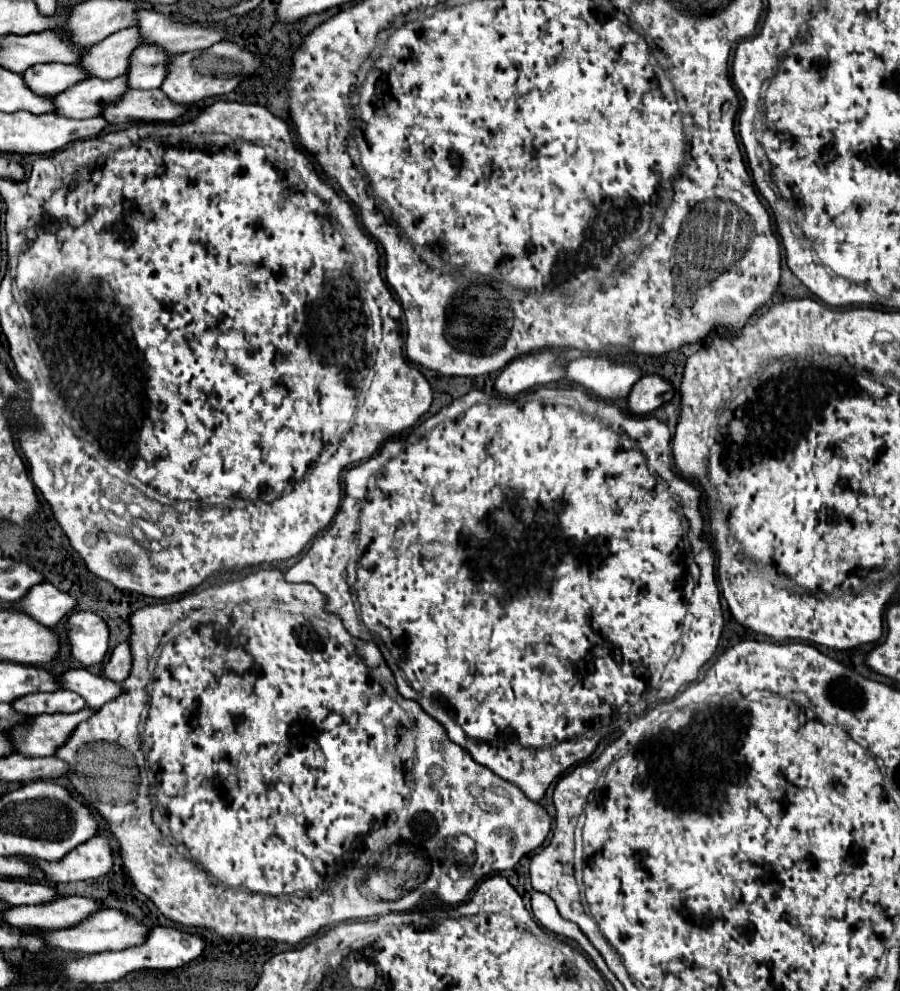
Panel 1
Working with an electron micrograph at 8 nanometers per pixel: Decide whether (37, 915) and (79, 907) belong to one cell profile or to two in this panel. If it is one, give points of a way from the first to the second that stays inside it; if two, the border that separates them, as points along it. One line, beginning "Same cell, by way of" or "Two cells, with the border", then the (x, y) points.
Same cell, by way of (38, 916)

